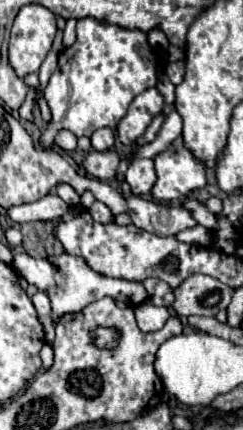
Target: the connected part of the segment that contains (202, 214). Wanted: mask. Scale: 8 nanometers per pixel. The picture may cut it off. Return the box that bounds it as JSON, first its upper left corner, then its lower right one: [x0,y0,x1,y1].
[181,198,217,230]

